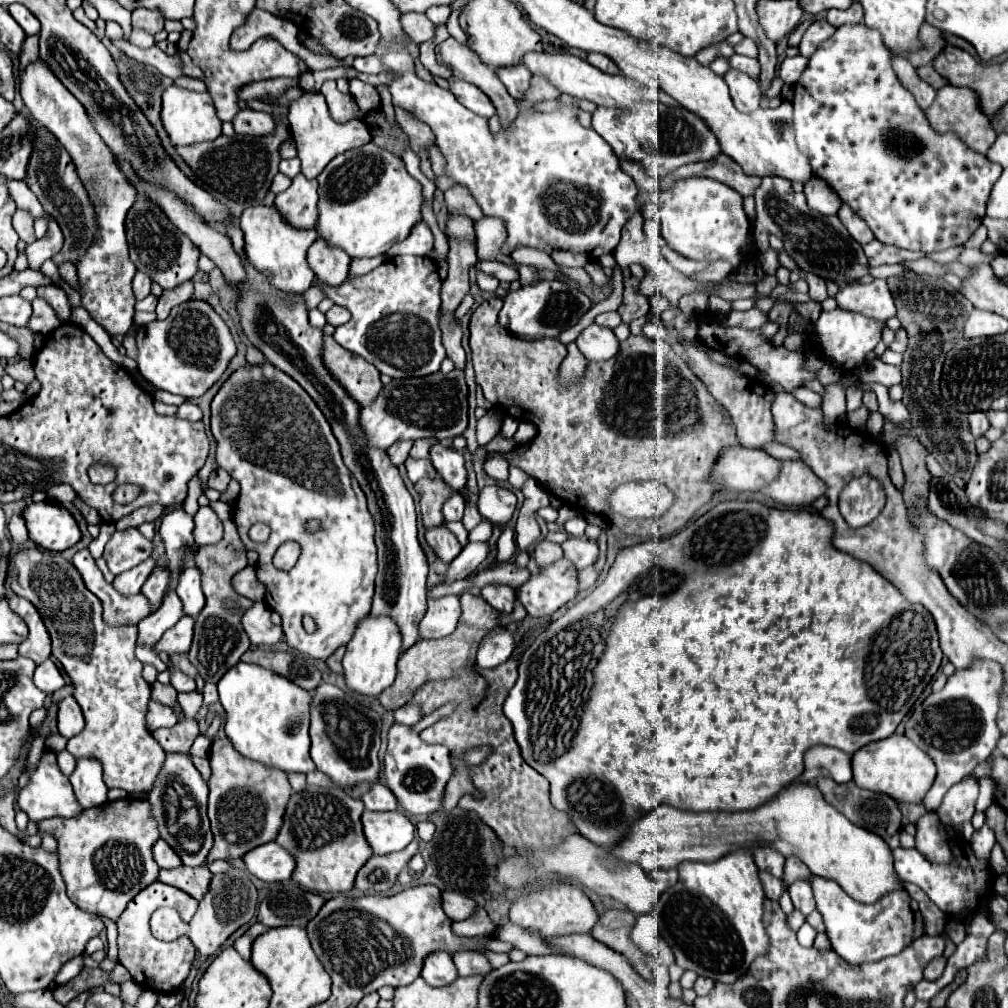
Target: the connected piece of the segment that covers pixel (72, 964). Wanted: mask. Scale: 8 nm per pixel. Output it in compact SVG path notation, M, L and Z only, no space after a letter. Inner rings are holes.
M84 955L72 958L70 961L66 962L56 975L54 983L56 985L63 985L73 979L84 967L83 963Z

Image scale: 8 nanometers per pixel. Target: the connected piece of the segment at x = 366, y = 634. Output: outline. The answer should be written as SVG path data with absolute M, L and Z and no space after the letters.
M364 617L356 627L352 641L346 645L346 655L342 659L346 687L366 697L378 697L384 689L388 689L396 679L400 641L400 631L390 617Z

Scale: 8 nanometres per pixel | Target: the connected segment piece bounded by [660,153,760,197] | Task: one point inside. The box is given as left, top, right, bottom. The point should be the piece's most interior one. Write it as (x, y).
(722, 168)

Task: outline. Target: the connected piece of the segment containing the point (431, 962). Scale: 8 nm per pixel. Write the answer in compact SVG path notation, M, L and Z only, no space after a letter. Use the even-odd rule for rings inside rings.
M436 951L428 955L422 967L422 977L426 979L428 985L434 985L434 987L450 985L458 977L452 955L446 951Z

